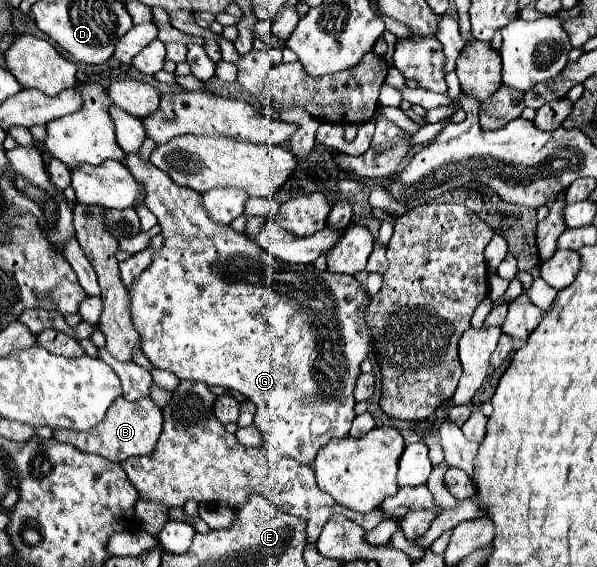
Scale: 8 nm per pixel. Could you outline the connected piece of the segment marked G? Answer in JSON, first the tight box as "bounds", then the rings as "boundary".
{"bounds":[126,153,370,465],"boundary":[[[136,153],[126,155],[126,167],[130,169],[130,173],[134,173],[134,177],[138,181],[144,183],[146,207],[158,217],[158,223],[162,225],[162,235],[164,235],[164,245],[162,245],[162,249],[158,249],[154,253],[152,265],[140,275],[140,279],[130,289],[130,297],[132,297],[130,313],[132,313],[132,321],[136,325],[136,331],[142,337],[144,355],[150,359],[150,363],[154,367],[168,369],[180,379],[202,381],[206,385],[224,385],[228,389],[240,391],[242,395],[246,395],[248,401],[252,401],[256,405],[254,425],[260,429],[260,433],[264,437],[262,451],[266,453],[266,457],[270,457],[270,459],[292,457],[302,465],[310,465],[316,457],[316,451],[322,445],[326,445],[328,439],[332,439],[332,437],[340,439],[340,437],[348,435],[352,419],[356,417],[356,413],[354,413],[354,403],[356,403],[354,401],[354,385],[356,385],[358,375],[362,373],[360,363],[368,357],[368,343],[370,343],[370,333],[368,333],[368,327],[364,321],[364,309],[370,303],[368,293],[350,275],[328,273],[328,271],[320,273],[312,265],[294,267],[294,265],[286,265],[286,263],[270,257],[270,253],[266,253],[266,249],[258,249],[258,245],[254,245],[254,241],[250,241],[244,233],[236,233],[230,225],[218,225],[216,221],[212,221],[208,217],[206,209],[202,209],[202,195],[200,193],[174,185],[174,181],[164,171],[156,169],[154,165],[144,165]]]}

